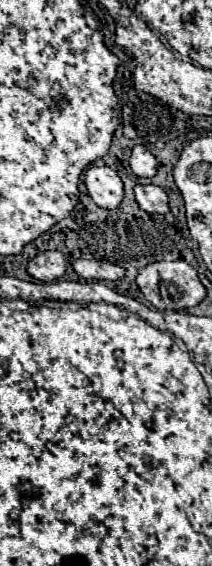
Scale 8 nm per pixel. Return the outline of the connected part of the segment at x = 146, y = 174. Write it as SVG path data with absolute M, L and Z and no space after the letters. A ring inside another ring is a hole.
M134 146L130 156L130 168L140 178L152 178L156 174L158 162L150 150L146 150L144 146Z

